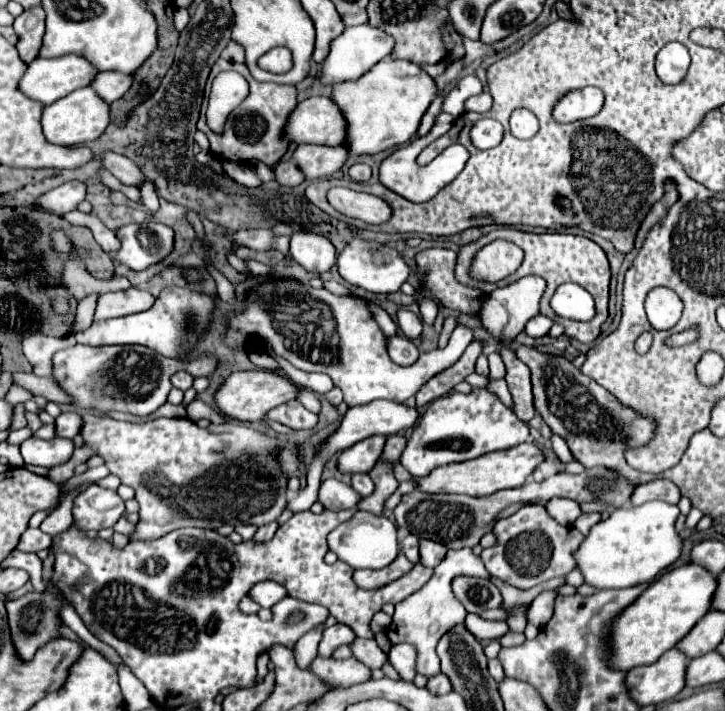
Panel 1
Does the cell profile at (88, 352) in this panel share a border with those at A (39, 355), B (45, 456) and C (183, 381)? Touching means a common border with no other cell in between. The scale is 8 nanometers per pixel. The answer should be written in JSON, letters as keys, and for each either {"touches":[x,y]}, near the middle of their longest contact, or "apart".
{"A":{"touches":[56,352]},"B":"apart","C":{"touches":[179,370]}}

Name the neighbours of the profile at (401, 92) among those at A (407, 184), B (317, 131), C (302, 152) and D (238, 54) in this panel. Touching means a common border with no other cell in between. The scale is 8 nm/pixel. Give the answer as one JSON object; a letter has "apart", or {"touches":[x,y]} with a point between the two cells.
{"A":{"touches":[404,143]},"B":{"touches":[342,116]},"C":{"touches":[347,151]},"D":"apart"}

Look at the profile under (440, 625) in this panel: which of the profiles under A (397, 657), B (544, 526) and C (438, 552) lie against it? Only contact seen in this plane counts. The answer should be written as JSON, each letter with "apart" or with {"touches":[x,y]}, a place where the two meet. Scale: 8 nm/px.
{"A":{"touches":[415,652]},"B":{"touches":[484,565]},"C":{"touches":[441,560]}}

